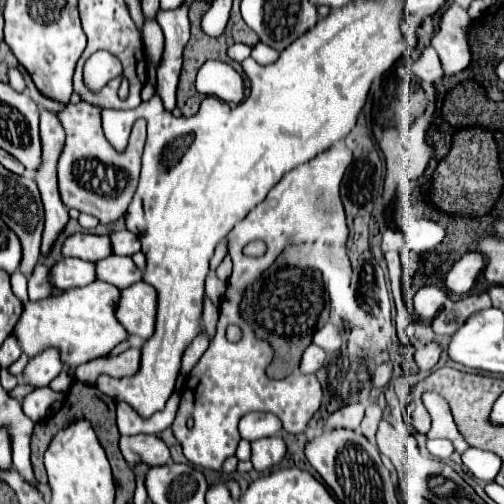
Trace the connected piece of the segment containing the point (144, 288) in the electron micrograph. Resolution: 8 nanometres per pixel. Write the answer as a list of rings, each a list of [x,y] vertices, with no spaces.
[[[145,282],[121,290],[121,298],[115,306],[115,318],[125,326],[129,334],[130,348],[141,351],[143,342],[155,330],[157,292]]]

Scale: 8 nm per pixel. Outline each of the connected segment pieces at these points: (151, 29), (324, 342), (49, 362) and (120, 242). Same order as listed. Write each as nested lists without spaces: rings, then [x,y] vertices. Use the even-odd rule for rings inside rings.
[[[145,18],[143,28],[141,28],[141,36],[143,36],[145,50],[147,50],[149,58],[153,60],[153,66],[159,66],[161,58],[163,58],[163,42],[165,42],[159,24],[155,20]]]
[[[325,326],[313,336],[313,344],[327,352],[335,352],[341,346],[341,334],[337,334],[333,326]]]
[[[55,348],[45,350],[27,362],[27,366],[21,372],[21,382],[33,388],[43,388],[43,386],[49,386],[49,382],[61,370],[63,370],[63,364],[59,360],[59,352]]]
[[[119,230],[119,232],[111,232],[111,246],[113,246],[113,254],[117,256],[131,256],[135,252],[141,250],[141,244],[137,240],[135,234],[131,234],[129,230]]]

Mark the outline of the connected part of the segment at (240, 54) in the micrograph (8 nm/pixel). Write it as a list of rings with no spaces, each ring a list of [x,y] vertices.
[[[234,43],[231,45],[231,48],[229,48],[229,56],[231,56],[233,60],[237,60],[237,62],[245,60],[249,54],[251,54],[251,48],[245,46],[243,43]]]

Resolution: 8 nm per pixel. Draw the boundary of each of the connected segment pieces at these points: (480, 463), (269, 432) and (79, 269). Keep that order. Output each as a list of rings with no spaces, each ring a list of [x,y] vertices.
[[[469,448],[461,454],[463,464],[471,470],[471,474],[479,480],[491,482],[495,480],[499,466],[501,466],[501,458],[497,458],[497,454],[485,452],[485,450],[477,450],[477,448]]]
[[[249,412],[239,422],[239,434],[241,438],[253,442],[265,436],[273,436],[281,432],[281,420],[267,412]]]
[[[61,258],[49,270],[49,284],[57,290],[87,286],[95,280],[95,266],[79,258]]]

